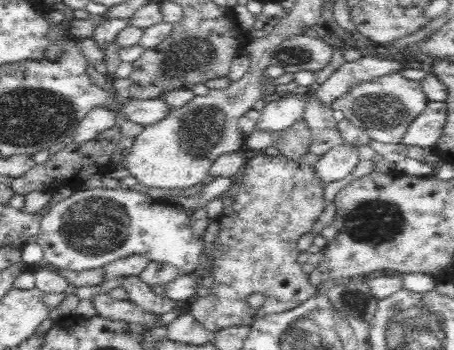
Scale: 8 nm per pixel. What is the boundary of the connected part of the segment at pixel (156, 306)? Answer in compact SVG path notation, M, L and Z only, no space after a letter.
M139 276L115 278L114 280L105 280L98 288L78 289L72 288L75 296L79 296L81 300L90 300L96 295L107 294L114 287L123 287L129 296L129 300L141 307L145 312L155 315L163 315L169 312L177 311L180 304L169 300L167 297L157 296Z

